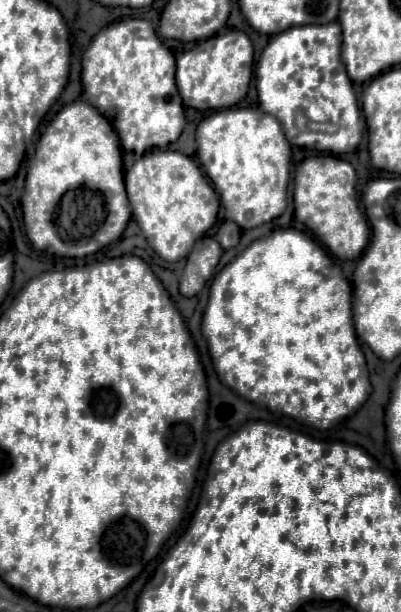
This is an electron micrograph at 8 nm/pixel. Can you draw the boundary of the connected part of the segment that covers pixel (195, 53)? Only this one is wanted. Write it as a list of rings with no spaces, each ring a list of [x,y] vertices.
[[[228,30],[198,42],[178,60],[176,82],[186,106],[196,110],[218,110],[238,104],[250,88],[254,70],[254,48],[250,38],[240,30]]]

